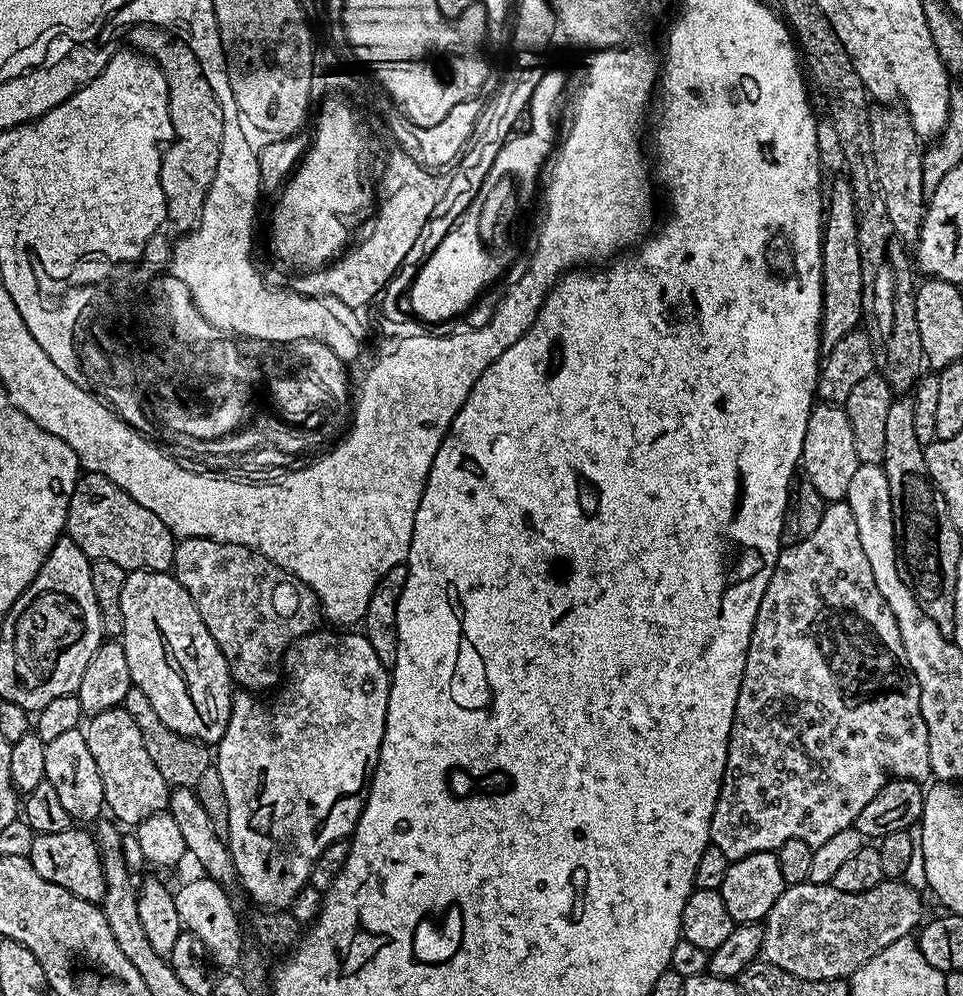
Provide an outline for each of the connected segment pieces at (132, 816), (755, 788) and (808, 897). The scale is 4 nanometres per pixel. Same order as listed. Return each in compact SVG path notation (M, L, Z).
M123 706L102 710L102 714L91 717L87 724L86 746L90 746L98 774L102 774L104 806L109 813L112 811L111 819L121 825L135 826L152 814L168 811L170 785L150 759L146 742L142 742L142 730L138 730L134 718L126 714Z
M846 502L829 503L822 514L822 522L818 522L810 538L781 547L780 556L770 574L770 582L762 594L758 614L752 623L742 686L738 690L738 702L730 726L726 770L720 783L718 802L714 806L708 839L711 844L718 846L718 850L722 850L722 854L726 854L729 862L759 852L775 852L791 840L801 840L812 849L817 848L822 846L822 842L834 838L838 830L853 827L858 813L866 807L866 802L870 802L870 798L874 798L874 794L878 794L878 790L882 790L888 780L924 782L931 776L930 742L926 722L920 713L920 687L910 670L906 646L902 646L902 634L898 634L898 622L890 606L886 606L886 598L878 594L874 570L870 570L870 561L862 551L862 541L858 539L858 522L854 518L854 510L850 510Z
M884 880L878 886L874 886L870 890L859 892L858 894L846 894L842 890L834 887L833 884L809 884L807 882L802 884L789 884L778 898L778 902L774 902L770 914L763 921L763 959L767 961L767 963L786 970L786 974L794 974L803 980L843 980L851 977L853 972L857 972L866 962L870 962L870 958L874 958L874 954L878 954L886 946L890 946L890 942L898 942L900 936L912 936L913 933L917 931L918 925L921 923L920 915L924 912L923 906L920 905L920 896L921 893L917 891L917 889L912 888L900 880Z

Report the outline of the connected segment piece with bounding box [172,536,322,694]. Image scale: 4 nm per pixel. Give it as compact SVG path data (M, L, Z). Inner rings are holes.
M183 537L174 550L172 568L176 580L186 590L186 594L194 598L194 606L198 606L202 622L206 622L210 638L218 642L218 650L222 650L226 658L233 685L253 694L264 694L260 692L266 691L267 688L275 689L282 680L284 655L288 653L288 647L317 631L319 624L316 623L321 623L320 600L314 590L310 590L306 582L302 582L255 548L210 538Z

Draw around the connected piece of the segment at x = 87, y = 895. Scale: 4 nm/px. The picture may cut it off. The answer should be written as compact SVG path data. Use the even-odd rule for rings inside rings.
M73 826L62 830L58 834L37 834L34 838L34 844L30 846L30 854L27 856L29 862L42 874L48 882L54 882L57 886L62 886L65 890L70 890L71 894L77 895L86 902L99 905L106 894L106 878L102 870L102 858L100 857L100 848L96 845L95 835L91 831L83 832L83 827Z

